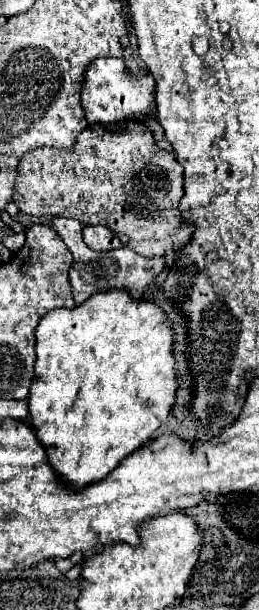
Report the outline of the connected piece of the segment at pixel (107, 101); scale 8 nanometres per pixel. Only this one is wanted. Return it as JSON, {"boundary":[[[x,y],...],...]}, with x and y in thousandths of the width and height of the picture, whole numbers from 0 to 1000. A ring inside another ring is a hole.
{"boundary":[[[371,95],[332,115],[332,134],[317,138],[317,170],[332,174],[332,200],[440,202],[514,187],[587,187],[595,170],[595,128],[579,121],[502,121],[471,95]]]}

